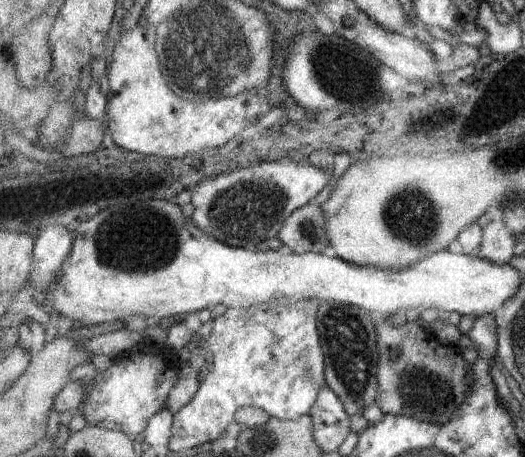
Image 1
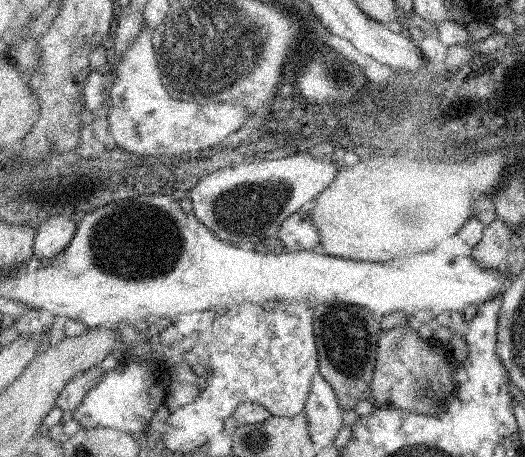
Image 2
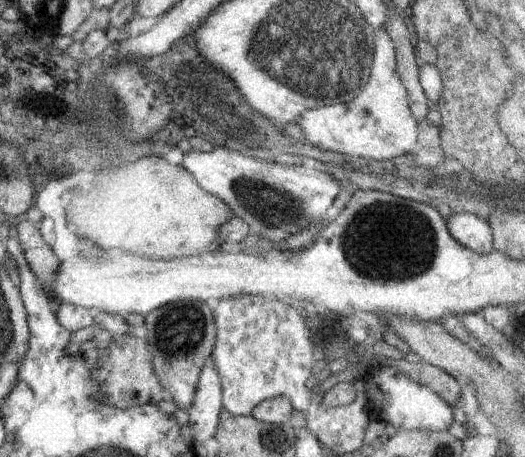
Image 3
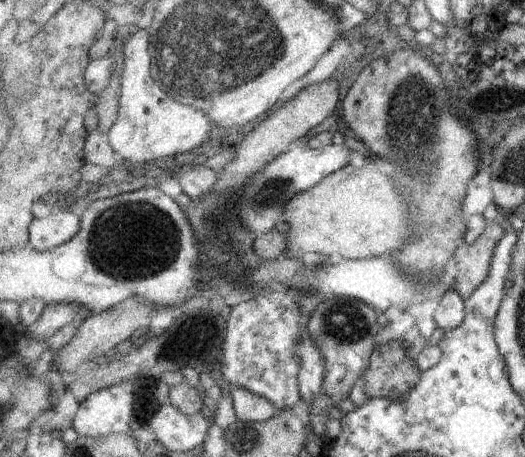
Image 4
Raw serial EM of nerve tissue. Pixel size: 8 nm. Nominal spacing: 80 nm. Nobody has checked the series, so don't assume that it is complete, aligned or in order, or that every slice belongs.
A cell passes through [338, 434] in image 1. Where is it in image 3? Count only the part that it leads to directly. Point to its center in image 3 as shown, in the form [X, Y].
[207, 404]

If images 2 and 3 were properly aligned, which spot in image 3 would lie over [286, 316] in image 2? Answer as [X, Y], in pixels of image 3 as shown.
[238, 316]

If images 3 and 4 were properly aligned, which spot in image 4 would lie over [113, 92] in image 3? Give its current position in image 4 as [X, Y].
[411, 92]

